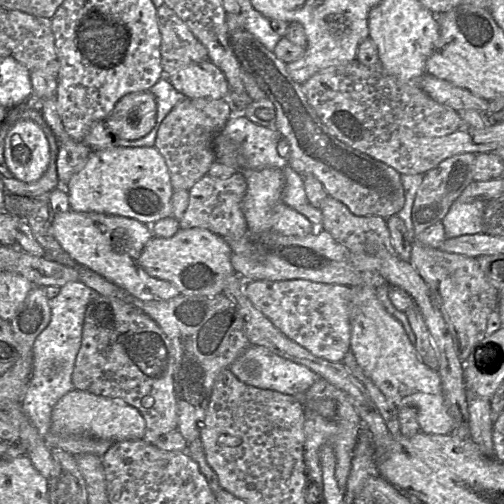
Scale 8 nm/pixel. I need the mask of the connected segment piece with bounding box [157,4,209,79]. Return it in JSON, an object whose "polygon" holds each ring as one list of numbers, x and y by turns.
{"polygon":[[163,4,157,10,157,17,161,33,161,63,164,76,169,79,169,76,189,64,209,60,207,48,171,8]]}

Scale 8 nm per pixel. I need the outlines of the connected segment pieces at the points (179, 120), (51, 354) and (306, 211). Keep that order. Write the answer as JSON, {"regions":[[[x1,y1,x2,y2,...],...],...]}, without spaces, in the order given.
{"regions":[[[183,98,162,121,155,147,163,156,170,173,173,191,190,190,208,174,215,162,214,139,233,116,229,98]],[[76,281,60,287,59,294,49,299,51,320,48,326,35,339,33,345,33,372,22,400,23,412,45,439,50,449,61,449,73,455,96,454,102,456,114,441,94,439,87,436,54,436,52,432,52,412,58,401,74,390,72,375,77,354,82,344,82,331,85,312,90,301,96,296,94,290]],[[289,165,285,166,282,172,284,177,282,202,304,215,314,227,322,225,322,211,309,202,305,193,303,177]]]}

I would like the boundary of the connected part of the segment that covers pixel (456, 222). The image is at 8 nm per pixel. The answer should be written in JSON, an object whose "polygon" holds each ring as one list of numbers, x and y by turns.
{"polygon":[[487,201,454,202,442,219,447,238,484,233,483,215]]}

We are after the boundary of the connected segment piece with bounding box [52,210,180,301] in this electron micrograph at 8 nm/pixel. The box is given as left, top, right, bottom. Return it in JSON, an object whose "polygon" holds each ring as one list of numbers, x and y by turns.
{"polygon":[[73,210,54,214,52,221,54,237,76,263,142,301,169,300,180,294,178,288,169,281,150,276,137,263,144,246,154,236,149,226,124,216]]}

